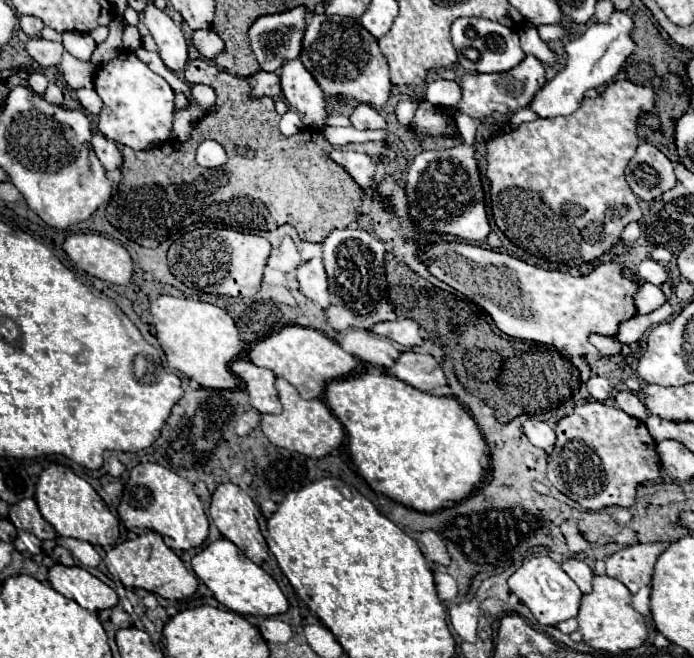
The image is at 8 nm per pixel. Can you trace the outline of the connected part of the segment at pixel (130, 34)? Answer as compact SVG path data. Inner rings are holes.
M128 24L128 26L124 28L124 48L126 48L126 50L136 50L140 44L142 44L142 42L140 42L140 32L138 32L138 28Z

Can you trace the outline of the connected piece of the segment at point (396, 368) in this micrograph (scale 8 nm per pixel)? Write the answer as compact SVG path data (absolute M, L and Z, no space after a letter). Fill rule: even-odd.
M414 350L404 352L396 360L396 364L388 368L388 374L424 392L430 392L446 384L446 376L444 376L440 362L436 362L436 358L430 354L422 354Z

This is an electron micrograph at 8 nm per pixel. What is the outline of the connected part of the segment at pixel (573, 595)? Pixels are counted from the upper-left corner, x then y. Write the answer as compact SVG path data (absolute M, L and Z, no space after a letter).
M534 556L522 562L522 566L508 578L508 586L510 590L520 598L522 604L526 604L530 608L530 612L534 614L534 618L540 624L546 626L556 626L564 620L576 618L578 608L580 608L580 598L582 592L576 586L576 582L560 568L560 564L556 564L552 558L548 556Z

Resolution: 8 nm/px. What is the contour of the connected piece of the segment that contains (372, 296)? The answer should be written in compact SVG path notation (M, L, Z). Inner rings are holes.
M364 228L332 230L322 242L324 266L330 284L330 308L326 310L326 322L336 330L360 328L370 330L378 322L396 320L392 306L386 300L386 276L384 276L384 244L382 240Z

